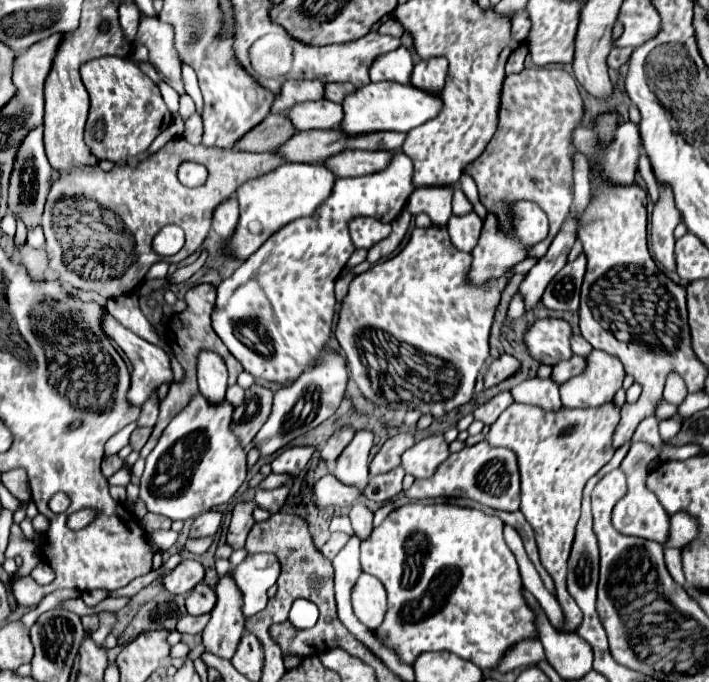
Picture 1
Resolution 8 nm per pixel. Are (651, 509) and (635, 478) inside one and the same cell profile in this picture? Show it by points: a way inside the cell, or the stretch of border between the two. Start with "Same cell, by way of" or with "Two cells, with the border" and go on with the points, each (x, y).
Same cell, by way of (638, 494)

